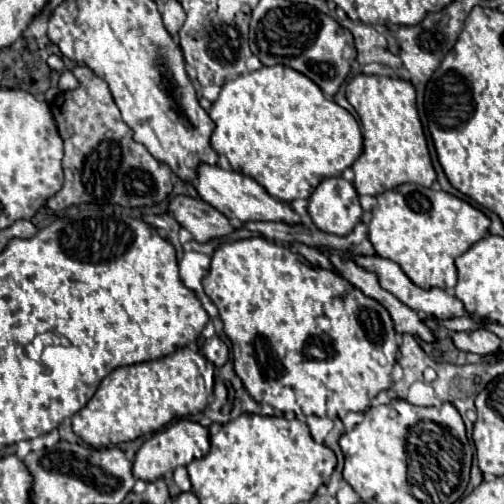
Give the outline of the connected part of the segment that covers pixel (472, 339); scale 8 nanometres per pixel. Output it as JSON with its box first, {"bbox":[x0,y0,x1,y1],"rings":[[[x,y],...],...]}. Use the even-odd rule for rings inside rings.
{"bbox":[453,329,501,355],"rings":[[[475,329],[475,331],[457,331],[453,333],[453,343],[467,353],[479,353],[479,355],[487,355],[487,353],[495,353],[501,345],[501,339],[487,331],[487,329]]]}

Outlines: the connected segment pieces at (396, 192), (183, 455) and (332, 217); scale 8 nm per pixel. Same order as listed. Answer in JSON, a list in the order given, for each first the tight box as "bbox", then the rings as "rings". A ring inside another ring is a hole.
[{"bbox":[369,183,491,289],"rings":[[[405,183],[377,195],[377,207],[369,221],[369,241],[383,259],[395,261],[419,287],[453,289],[457,285],[455,259],[485,237],[491,221],[471,203],[421,185]]]},{"bbox":[135,419,197,481],"rings":[[[181,419],[149,437],[135,455],[135,477],[143,481],[155,481],[167,471],[173,471],[181,465],[189,465],[195,459],[197,447],[193,435],[189,433],[189,425],[195,423],[189,419]]]},{"bbox":[307,177,363,235],"rings":[[[343,177],[323,179],[313,191],[307,211],[321,231],[335,235],[349,235],[363,217],[359,195]]]}]

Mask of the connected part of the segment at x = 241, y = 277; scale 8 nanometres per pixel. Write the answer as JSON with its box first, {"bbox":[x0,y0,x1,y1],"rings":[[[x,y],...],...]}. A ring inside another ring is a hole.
{"bbox":[203,237,399,417],"rings":[[[249,237],[249,239],[239,239],[239,241],[217,245],[217,249],[211,255],[209,271],[203,277],[203,289],[209,295],[209,299],[215,303],[215,307],[219,309],[219,315],[221,315],[221,321],[223,321],[223,331],[231,339],[235,373],[241,377],[247,393],[255,401],[265,401],[271,407],[281,409],[281,411],[293,411],[297,417],[301,417],[301,415],[303,417],[307,417],[307,415],[343,417],[349,411],[365,411],[371,405],[371,399],[379,391],[385,391],[385,389],[391,387],[391,371],[393,371],[393,365],[395,365],[395,353],[399,349],[399,345],[395,347],[395,325],[393,325],[387,309],[379,301],[367,297],[363,291],[357,291],[357,287],[353,287],[345,277],[337,275],[335,271],[303,263],[301,257],[297,257],[291,249],[287,249],[283,245],[277,245],[275,241],[267,241],[263,237]],[[325,393],[337,395],[339,405],[329,409],[327,403],[325,403]]]}

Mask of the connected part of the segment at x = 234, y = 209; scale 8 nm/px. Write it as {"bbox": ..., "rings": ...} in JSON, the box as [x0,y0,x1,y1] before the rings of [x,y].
{"bbox":[195,163,301,225],"rings":[[[199,163],[197,165],[197,177],[195,177],[195,189],[205,203],[215,207],[227,219],[233,219],[239,223],[249,223],[249,221],[285,221],[291,225],[301,223],[299,215],[289,205],[271,197],[257,181],[253,181],[251,177],[245,177],[237,171],[221,169],[219,165]]]}

